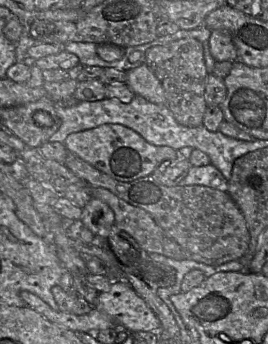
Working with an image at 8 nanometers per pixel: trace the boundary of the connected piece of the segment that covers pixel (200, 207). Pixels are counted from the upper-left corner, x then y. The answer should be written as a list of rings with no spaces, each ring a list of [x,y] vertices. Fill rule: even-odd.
[[[70,153],[64,165],[89,185],[105,188],[127,203],[147,211],[163,231],[180,245],[185,258],[219,266],[239,260],[248,250],[250,235],[245,218],[228,191],[204,185],[167,187],[151,176],[123,182]]]

